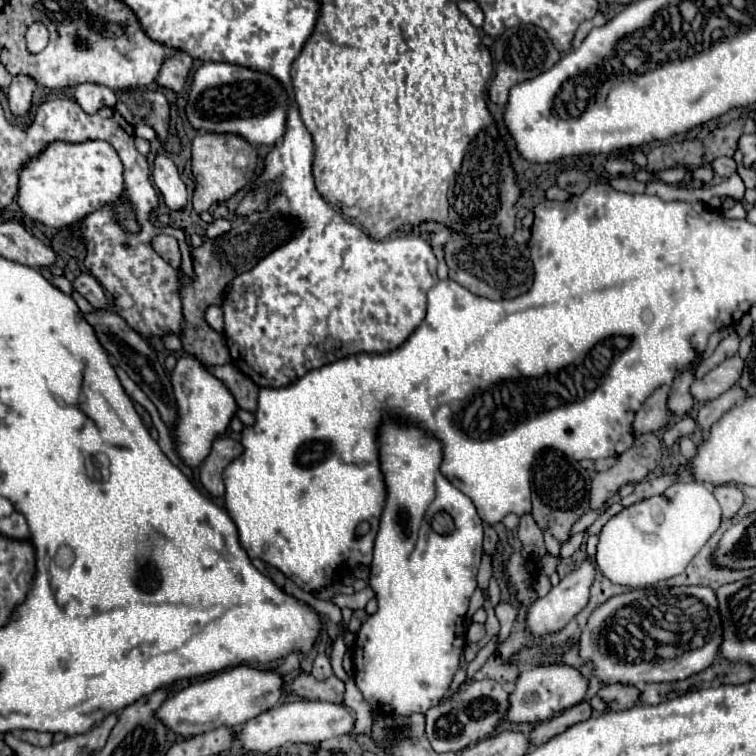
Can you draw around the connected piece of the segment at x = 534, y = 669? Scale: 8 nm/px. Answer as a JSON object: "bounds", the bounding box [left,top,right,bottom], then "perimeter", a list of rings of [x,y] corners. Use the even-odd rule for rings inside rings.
{"bounds":[505,664,589,722],"perimeter":[[[543,664],[543,666],[525,666],[519,670],[519,678],[515,682],[515,690],[509,694],[511,706],[507,708],[505,722],[545,722],[555,714],[575,706],[583,700],[589,688],[589,680],[567,664]]]}

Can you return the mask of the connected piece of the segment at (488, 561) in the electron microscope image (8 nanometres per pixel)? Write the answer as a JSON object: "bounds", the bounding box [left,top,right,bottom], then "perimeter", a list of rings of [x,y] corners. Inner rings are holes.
{"bounds":[477,554,493,591],"perimeter":[[[483,554],[477,573],[477,584],[484,591],[488,591],[489,580],[493,574],[492,562],[493,560],[489,555]]]}

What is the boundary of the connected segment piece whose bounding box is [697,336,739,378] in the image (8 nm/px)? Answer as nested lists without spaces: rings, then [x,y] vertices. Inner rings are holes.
[[[729,336],[729,338],[725,338],[725,340],[721,340],[721,344],[717,346],[717,350],[697,368],[697,378],[701,378],[703,374],[707,374],[709,370],[713,370],[713,368],[715,368],[717,364],[721,364],[723,360],[735,356],[737,350],[739,350],[739,338]]]

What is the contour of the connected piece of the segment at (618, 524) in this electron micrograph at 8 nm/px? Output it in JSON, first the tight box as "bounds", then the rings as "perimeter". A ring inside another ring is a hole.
{"bounds":[597,482,721,588],"perimeter":[[[675,482],[663,494],[623,508],[599,536],[597,568],[613,584],[645,588],[681,574],[721,524],[721,508],[713,492],[699,482]]]}

